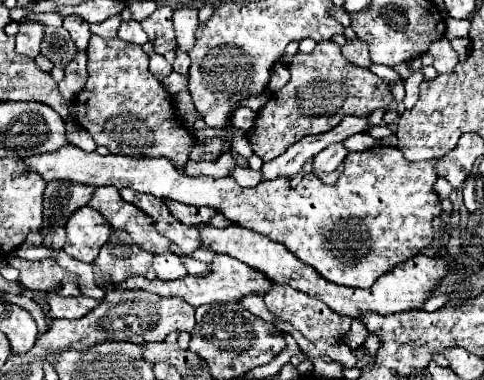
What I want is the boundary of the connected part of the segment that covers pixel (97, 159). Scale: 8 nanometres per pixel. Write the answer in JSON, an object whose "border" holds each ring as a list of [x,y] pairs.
{"border":[[[74,145],[60,147],[54,153],[46,155],[32,155],[26,159],[26,165],[36,169],[44,181],[76,181],[86,185],[110,185],[116,189],[130,187],[140,193],[148,193],[160,199],[174,199],[186,205],[194,207],[210,207],[222,213],[228,221],[234,225],[240,225],[250,231],[258,231],[260,235],[286,245],[290,253],[294,253],[302,263],[314,267],[324,279],[346,285],[346,287],[370,287],[378,277],[392,271],[398,263],[418,255],[422,249],[426,249],[432,243],[434,231],[432,231],[432,219],[442,213],[440,199],[434,191],[434,183],[438,179],[436,175],[436,161],[418,161],[412,163],[404,159],[402,151],[398,147],[386,147],[378,145],[362,153],[348,153],[346,169],[338,177],[334,185],[324,185],[314,173],[308,173],[302,177],[302,181],[296,187],[290,187],[290,181],[286,177],[278,177],[272,181],[262,181],[256,187],[240,187],[232,177],[212,179],[212,177],[188,177],[180,173],[166,157],[130,157],[124,153],[108,153],[102,157],[100,153],[92,151],[86,153]]]}

